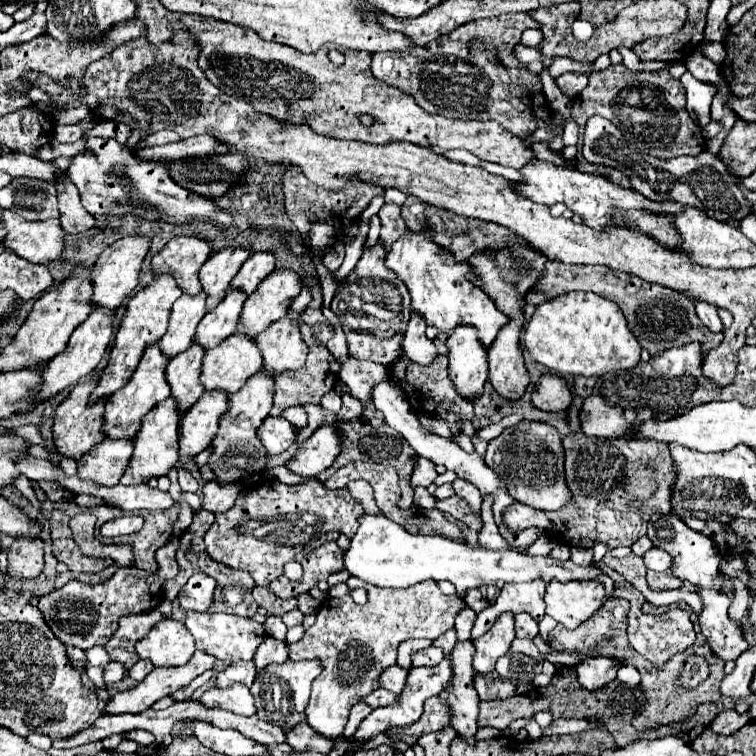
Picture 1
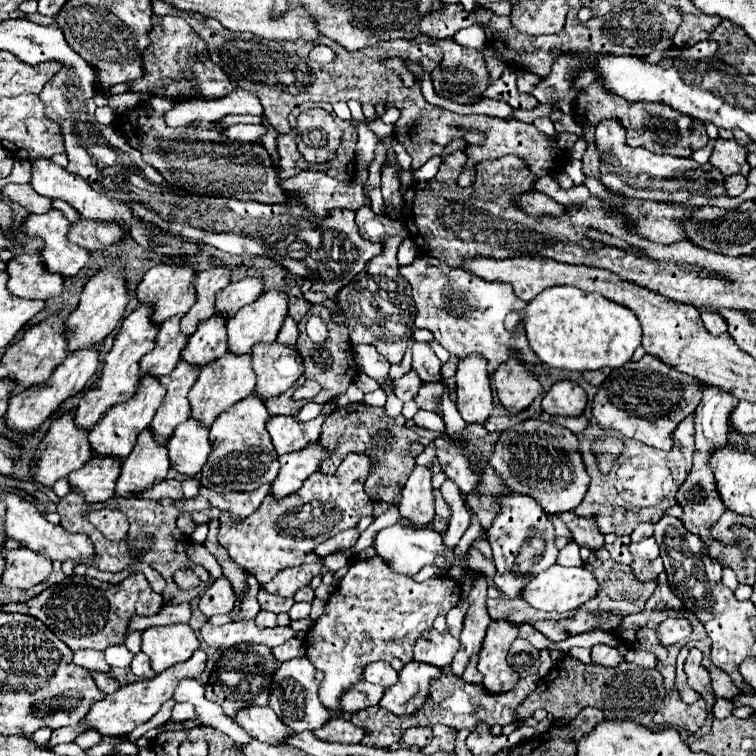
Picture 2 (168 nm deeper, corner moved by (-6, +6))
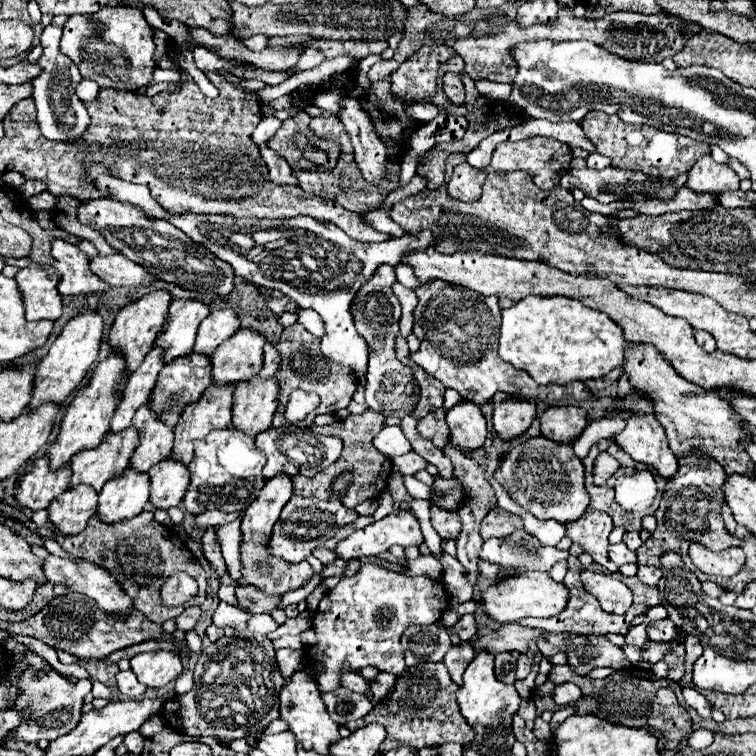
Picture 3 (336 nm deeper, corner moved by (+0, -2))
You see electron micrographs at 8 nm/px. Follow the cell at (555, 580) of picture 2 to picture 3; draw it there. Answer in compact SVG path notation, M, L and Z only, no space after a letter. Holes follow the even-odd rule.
M526 572L526 574L496 582L492 588L482 592L482 602L484 602L482 610L490 618L498 620L500 624L510 624L526 616L536 616L536 618L556 616L562 610L566 610L568 600L570 600L570 590L566 588L564 582L552 580L546 572Z

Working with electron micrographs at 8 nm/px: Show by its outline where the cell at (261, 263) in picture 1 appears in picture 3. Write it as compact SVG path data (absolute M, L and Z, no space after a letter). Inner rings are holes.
M212 310L200 324L198 338L194 352L210 356L218 344L222 344L226 338L230 338L240 328L240 318L236 310Z

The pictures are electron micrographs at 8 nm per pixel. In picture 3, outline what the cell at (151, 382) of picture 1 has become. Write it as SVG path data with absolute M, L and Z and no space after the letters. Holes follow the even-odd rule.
M134 426L126 428L126 432L116 432L114 436L106 434L98 448L82 450L72 456L70 486L88 484L94 490L100 490L110 478L116 478L126 470L136 446L138 432L134 432Z

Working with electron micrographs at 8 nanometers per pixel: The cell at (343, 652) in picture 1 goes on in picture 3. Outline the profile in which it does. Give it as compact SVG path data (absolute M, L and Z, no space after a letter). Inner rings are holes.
M362 562L360 572L346 576L334 590L328 590L312 618L318 642L304 650L304 662L322 668L316 682L322 692L332 692L340 686L342 672L358 672L366 666L398 674L406 670L400 636L408 626L436 624L442 612L448 610L450 598L442 582L426 576L406 576L378 564Z

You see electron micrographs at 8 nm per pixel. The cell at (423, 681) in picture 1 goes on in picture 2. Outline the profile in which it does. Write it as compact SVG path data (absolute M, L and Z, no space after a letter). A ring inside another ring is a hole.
M408 662L398 672L398 682L384 690L380 706L394 714L412 714L416 712L428 694L428 684L436 678L440 668L420 662Z

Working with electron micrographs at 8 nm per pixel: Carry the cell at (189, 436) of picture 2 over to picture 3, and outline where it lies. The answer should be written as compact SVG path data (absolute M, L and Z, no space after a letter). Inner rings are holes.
M168 456L166 460L162 460L162 464L156 464L154 468L150 468L148 474L152 476L150 502L156 508L178 506L178 502L182 500L190 484L188 464L178 464L178 460Z

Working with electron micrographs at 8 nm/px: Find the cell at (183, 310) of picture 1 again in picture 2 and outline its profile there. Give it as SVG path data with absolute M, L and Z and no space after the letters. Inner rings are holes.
M180 316L166 320L160 326L160 332L156 336L154 350L140 360L140 378L144 376L160 378L170 374L176 368L180 360L180 352L184 350L186 342L188 342L188 336L180 332Z

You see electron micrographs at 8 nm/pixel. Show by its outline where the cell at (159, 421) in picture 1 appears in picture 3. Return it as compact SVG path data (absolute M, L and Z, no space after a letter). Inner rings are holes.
M126 468L122 476L112 478L100 490L98 498L98 516L104 522L128 520L140 514L148 502L150 494L150 476L146 472L134 472Z

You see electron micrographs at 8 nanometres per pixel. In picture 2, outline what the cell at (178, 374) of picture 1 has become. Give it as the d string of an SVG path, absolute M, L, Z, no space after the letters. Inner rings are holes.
M178 362L178 366L168 376L160 378L160 384L166 388L166 396L150 426L150 432L156 442L166 444L172 438L176 426L188 420L190 404L186 396L194 386L198 372L200 372L198 368Z

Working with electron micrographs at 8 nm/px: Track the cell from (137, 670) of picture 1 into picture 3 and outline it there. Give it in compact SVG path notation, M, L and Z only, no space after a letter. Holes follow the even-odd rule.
M132 670L118 672L118 674L116 674L116 680L118 680L118 690L120 690L124 696L132 698L132 700L138 700L138 696L142 696L142 694L146 692L146 686L136 680L136 676L134 676Z

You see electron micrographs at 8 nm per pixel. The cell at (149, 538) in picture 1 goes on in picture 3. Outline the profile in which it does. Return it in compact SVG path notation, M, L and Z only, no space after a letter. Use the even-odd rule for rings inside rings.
M140 512L138 516L114 524L106 524L100 516L94 516L90 524L78 536L62 536L56 532L56 540L60 546L70 552L72 556L86 558L94 564L104 566L124 588L124 592L134 600L134 606L152 622L162 624L166 620L176 618L182 610L180 608L166 608L158 596L162 582L172 572L188 572L192 578L198 580L198 594L196 604L202 604L206 598L206 570L204 566L192 556L192 552L184 546L184 540L168 526L162 526L154 520L152 512Z

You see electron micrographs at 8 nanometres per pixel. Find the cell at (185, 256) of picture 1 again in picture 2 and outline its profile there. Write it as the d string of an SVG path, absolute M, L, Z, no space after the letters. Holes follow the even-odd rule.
M158 264L150 268L136 288L142 304L152 306L152 324L162 324L172 316L188 312L194 304L194 270L190 266Z

